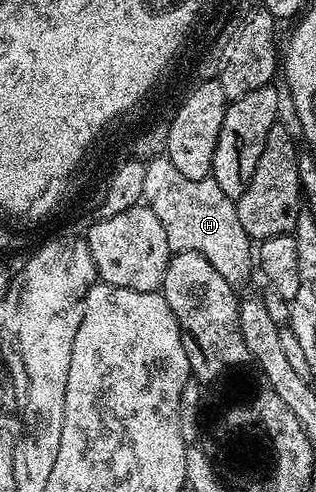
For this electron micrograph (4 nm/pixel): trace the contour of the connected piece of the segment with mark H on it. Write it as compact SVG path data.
M162 155L146 164L143 191L145 192L144 204L148 205L151 211L155 211L155 219L159 219L159 223L163 223L163 231L167 231L170 250L190 249L203 255L203 259L207 259L207 263L211 263L211 267L215 267L215 271L219 271L219 275L223 275L223 279L227 279L227 283L234 287L240 287L243 283L245 285L250 280L251 238L243 231L243 223L239 223L234 198L223 195L222 188L219 187L219 183L213 181L212 176L187 179L187 175L179 175L179 171L175 171L168 156Z

